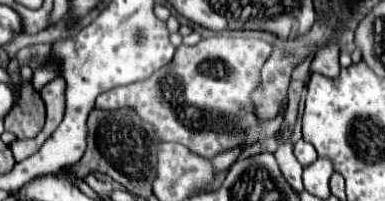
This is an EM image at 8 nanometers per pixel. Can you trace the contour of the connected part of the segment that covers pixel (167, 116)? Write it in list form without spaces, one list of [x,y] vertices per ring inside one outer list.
[[[212,35],[208,39],[202,39],[194,47],[180,45],[170,65],[158,69],[152,77],[132,83],[132,85],[114,87],[102,93],[96,99],[96,107],[98,109],[134,107],[146,123],[154,125],[162,141],[182,143],[202,157],[214,157],[214,153],[222,153],[222,149],[230,149],[230,145],[242,145],[242,141],[250,141],[250,145],[256,145],[280,131],[284,115],[286,115],[286,107],[288,107],[288,105],[282,105],[282,113],[278,113],[274,121],[266,121],[266,125],[258,125],[258,121],[254,121],[254,111],[250,109],[250,93],[254,93],[254,89],[258,87],[260,69],[264,61],[270,57],[270,53],[272,53],[272,45],[262,39],[238,37],[238,35],[232,35],[232,37]]]

